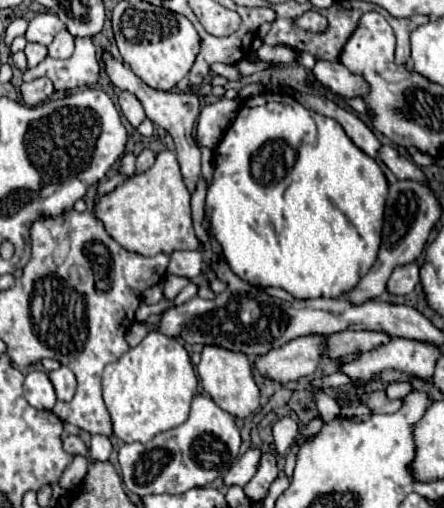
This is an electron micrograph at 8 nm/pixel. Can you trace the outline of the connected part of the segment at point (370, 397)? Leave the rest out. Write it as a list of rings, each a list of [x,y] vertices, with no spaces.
[[[366,391],[366,393],[360,393],[358,399],[364,401],[374,413],[396,413],[396,411],[400,411],[400,407],[404,403],[404,399],[390,401],[384,391]]]

